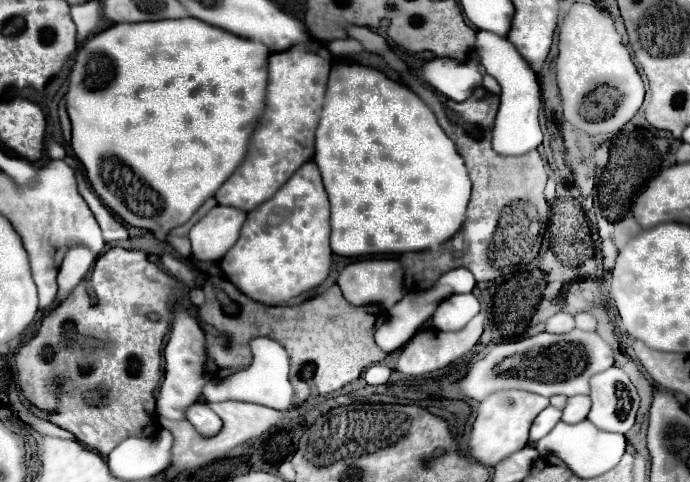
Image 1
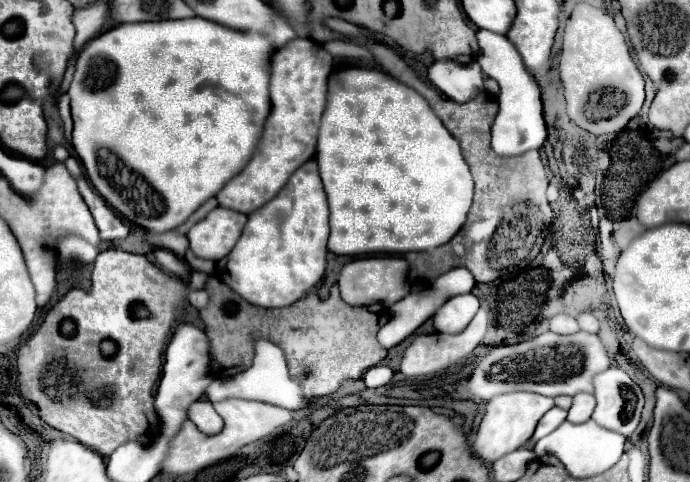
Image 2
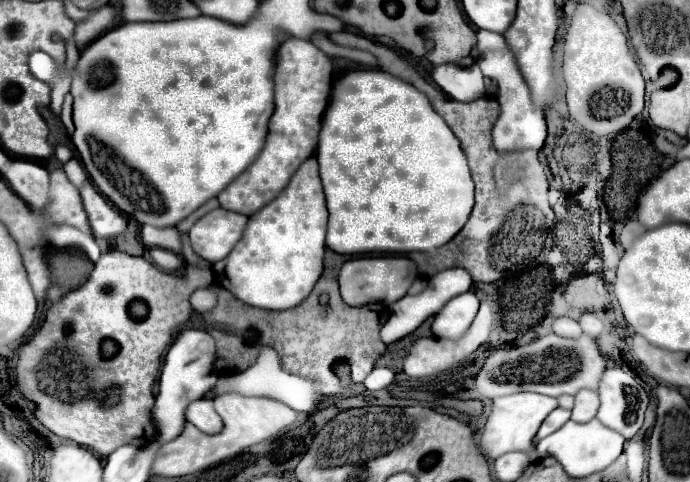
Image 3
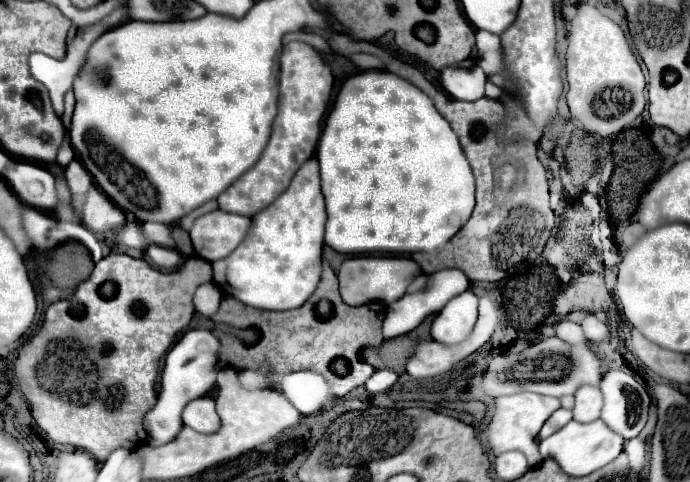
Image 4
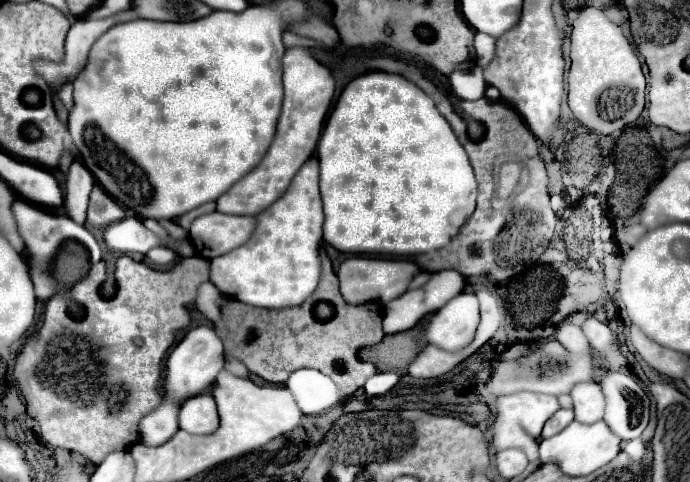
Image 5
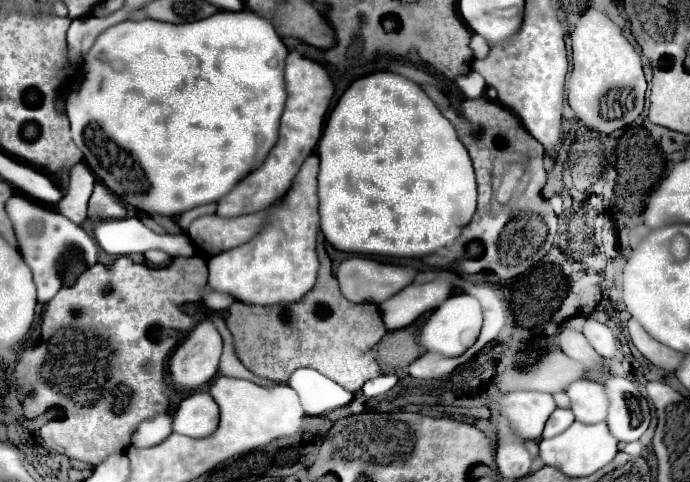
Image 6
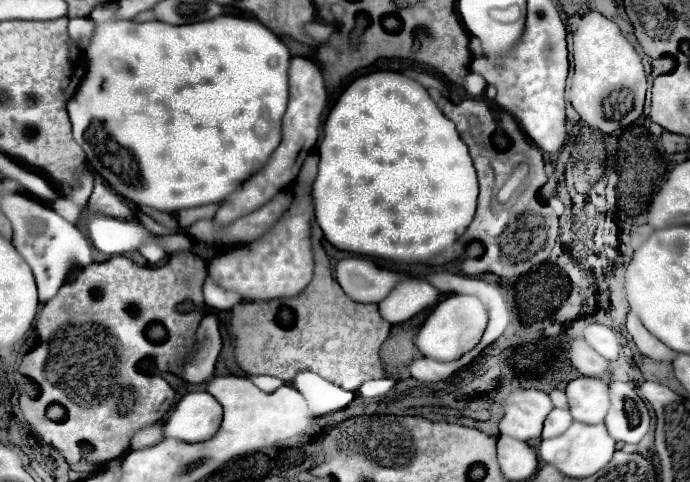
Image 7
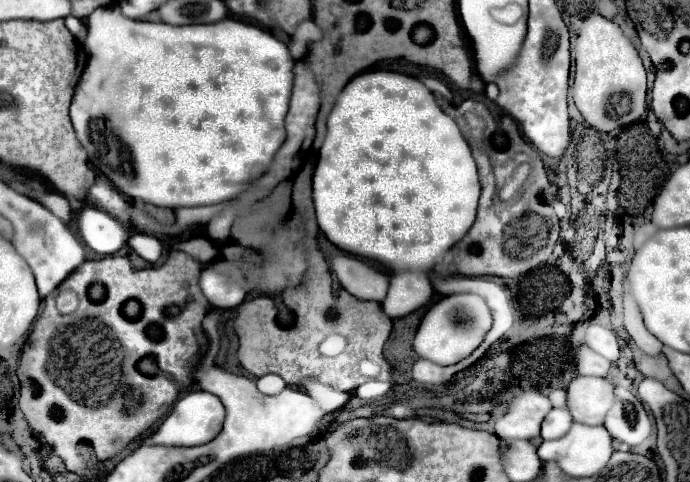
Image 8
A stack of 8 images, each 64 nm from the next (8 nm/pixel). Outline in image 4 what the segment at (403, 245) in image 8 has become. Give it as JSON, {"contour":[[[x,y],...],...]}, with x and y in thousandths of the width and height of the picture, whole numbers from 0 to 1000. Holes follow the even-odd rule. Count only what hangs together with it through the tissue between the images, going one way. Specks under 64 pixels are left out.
{"contour":[[[536,145],[519,158],[510,158],[499,170],[493,183],[484,224],[478,228],[470,274],[461,295],[458,328],[464,336],[464,361],[467,361],[467,402],[472,411],[472,440],[475,440],[475,461],[472,461],[472,506],[481,510],[487,523],[496,527],[600,527],[600,523],[623,523],[638,510],[643,510],[681,452],[687,436],[687,365],[681,357],[681,344],[675,336],[675,320],[655,274],[652,257],[635,237],[629,224],[629,212],[600,174],[591,166],[557,149],[557,145]],[[646,581],[646,593],[620,593],[612,606],[588,610],[562,635],[557,701],[574,701],[600,685],[617,656],[638,647],[643,631],[681,598],[681,581]]]}

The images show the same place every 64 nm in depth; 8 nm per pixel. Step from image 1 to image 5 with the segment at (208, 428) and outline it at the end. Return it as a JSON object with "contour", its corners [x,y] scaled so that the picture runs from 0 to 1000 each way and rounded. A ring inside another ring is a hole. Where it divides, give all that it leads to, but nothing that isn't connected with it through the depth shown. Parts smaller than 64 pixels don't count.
{"contour":[[[296,813],[270,830],[261,846],[258,884],[275,900],[307,900],[316,888],[316,855],[307,817]]]}

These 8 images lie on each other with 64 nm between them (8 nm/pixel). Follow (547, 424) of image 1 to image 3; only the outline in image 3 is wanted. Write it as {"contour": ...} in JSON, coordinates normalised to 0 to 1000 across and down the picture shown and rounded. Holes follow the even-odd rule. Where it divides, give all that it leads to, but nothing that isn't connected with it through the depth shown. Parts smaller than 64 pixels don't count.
{"contour":[[[806,846],[806,851],[800,851],[800,855],[794,859],[794,867],[786,876],[786,884],[783,884],[777,909],[786,913],[788,905],[794,905],[794,900],[806,896],[809,888],[814,888],[823,871],[826,871],[826,851],[817,851],[817,846]]]}

